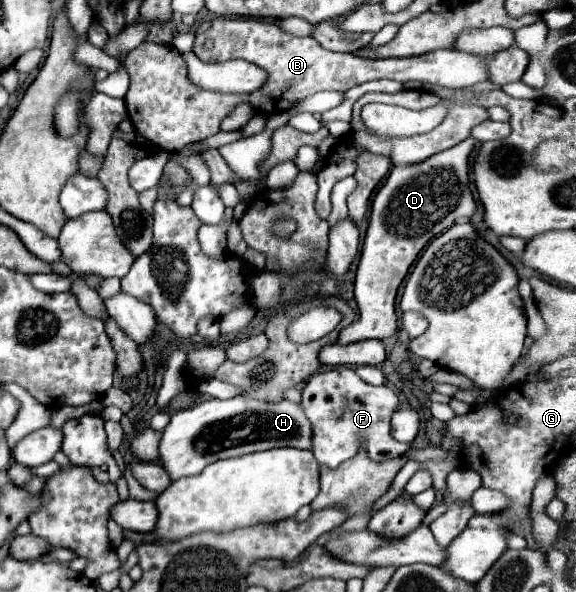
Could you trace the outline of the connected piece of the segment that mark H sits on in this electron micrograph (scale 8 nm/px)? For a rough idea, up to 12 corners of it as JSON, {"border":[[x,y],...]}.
{"border":[[209,398],[163,430],[171,480],[271,448],[311,448],[287,398]]}

